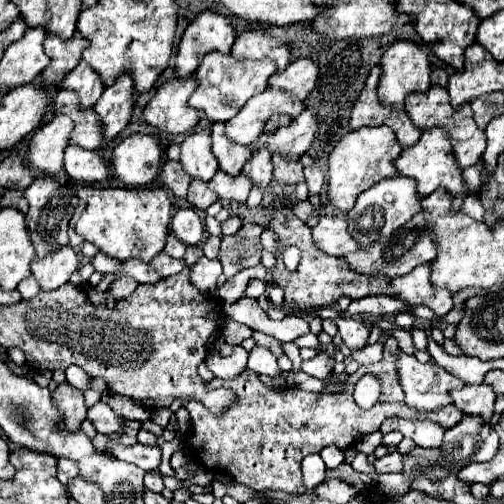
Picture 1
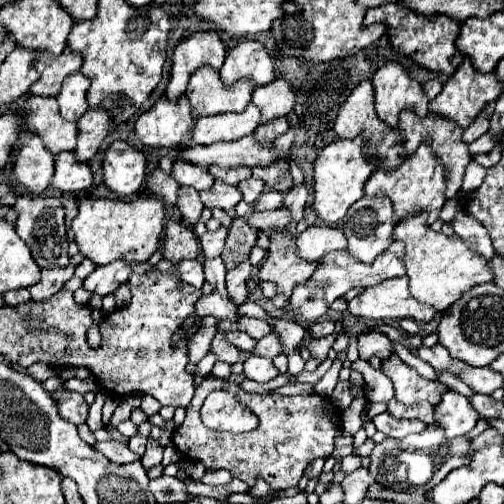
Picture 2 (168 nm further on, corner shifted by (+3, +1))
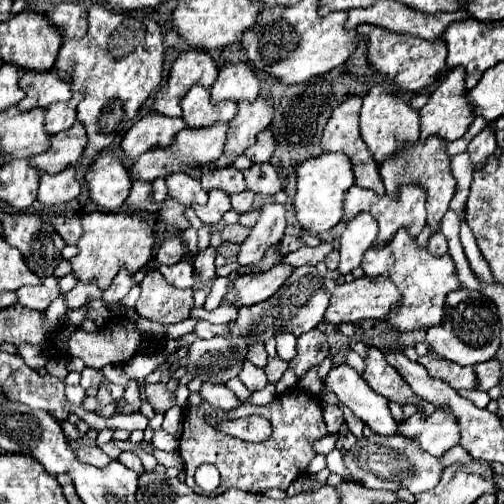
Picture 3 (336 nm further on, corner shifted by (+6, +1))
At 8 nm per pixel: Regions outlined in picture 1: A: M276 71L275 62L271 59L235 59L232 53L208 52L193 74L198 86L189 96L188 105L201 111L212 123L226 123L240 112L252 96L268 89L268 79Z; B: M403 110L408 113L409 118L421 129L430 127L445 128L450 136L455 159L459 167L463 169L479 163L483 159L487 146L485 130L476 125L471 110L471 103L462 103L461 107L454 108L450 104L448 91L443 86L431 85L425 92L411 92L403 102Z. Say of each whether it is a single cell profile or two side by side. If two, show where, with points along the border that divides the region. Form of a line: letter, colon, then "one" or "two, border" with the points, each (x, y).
A: one
B: one

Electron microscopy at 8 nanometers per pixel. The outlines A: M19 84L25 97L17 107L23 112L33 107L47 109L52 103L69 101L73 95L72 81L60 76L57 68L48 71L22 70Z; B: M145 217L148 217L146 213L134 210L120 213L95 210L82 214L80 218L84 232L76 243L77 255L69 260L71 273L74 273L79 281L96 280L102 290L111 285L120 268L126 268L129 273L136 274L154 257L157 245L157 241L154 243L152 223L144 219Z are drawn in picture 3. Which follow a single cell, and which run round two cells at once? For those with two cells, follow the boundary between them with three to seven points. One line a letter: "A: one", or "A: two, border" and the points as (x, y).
A: one
B: one

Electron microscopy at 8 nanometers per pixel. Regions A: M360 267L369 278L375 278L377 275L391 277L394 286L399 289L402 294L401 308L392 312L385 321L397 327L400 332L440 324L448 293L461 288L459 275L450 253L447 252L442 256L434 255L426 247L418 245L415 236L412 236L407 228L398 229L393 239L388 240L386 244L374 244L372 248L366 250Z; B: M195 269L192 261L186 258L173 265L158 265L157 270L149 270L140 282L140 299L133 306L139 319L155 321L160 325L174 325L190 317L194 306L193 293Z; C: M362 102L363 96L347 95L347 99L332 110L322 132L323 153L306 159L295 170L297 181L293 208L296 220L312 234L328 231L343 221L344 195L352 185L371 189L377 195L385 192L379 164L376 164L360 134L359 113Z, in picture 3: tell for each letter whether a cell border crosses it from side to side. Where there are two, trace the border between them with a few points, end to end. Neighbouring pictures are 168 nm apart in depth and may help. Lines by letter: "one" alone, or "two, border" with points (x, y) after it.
A: one
B: two, border (157, 269), (174, 286), (191, 288)
C: two, border (323, 152), (341, 151), (344, 153), (351, 162), (355, 183)

